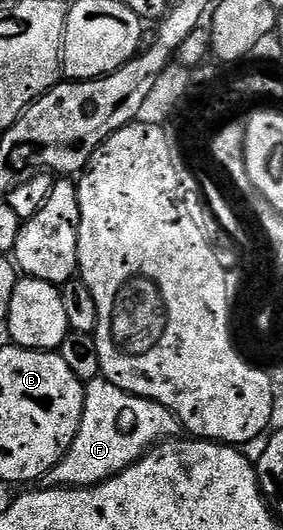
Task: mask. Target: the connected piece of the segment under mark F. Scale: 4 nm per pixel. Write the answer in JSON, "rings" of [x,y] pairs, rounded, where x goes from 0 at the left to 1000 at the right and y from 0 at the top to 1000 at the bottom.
{"rings":[[[353,711],[300,723],[300,768],[279,815],[223,868],[166,898],[201,921],[346,917],[509,864],[544,838],[633,811],[629,791],[590,768],[456,743],[435,732]]]}

